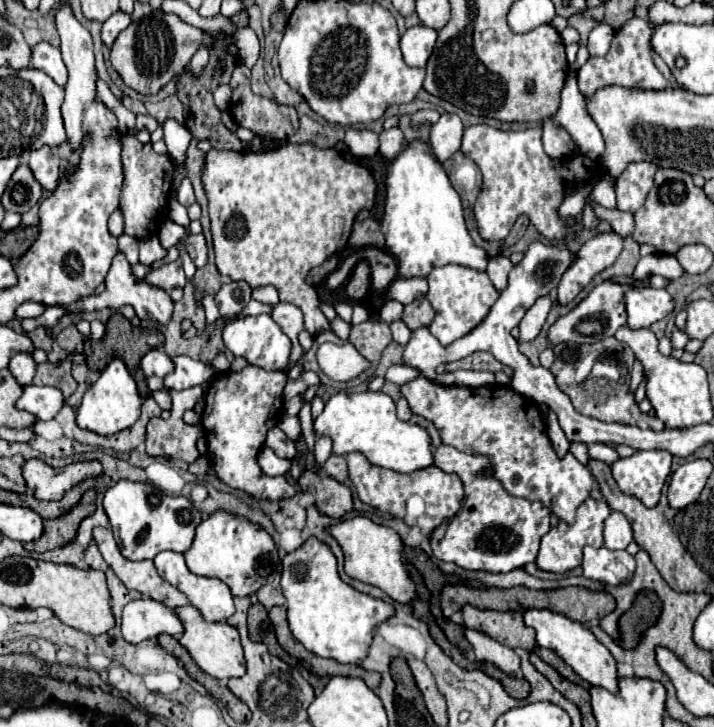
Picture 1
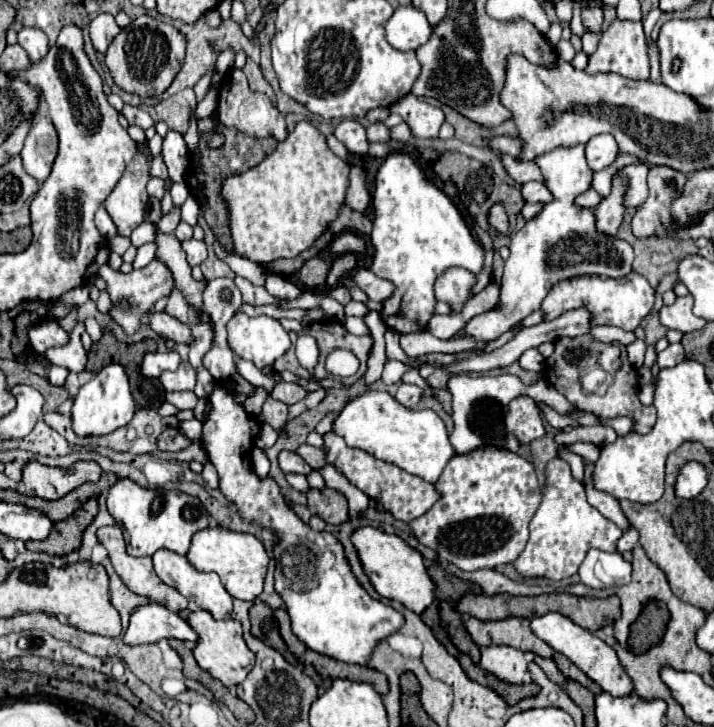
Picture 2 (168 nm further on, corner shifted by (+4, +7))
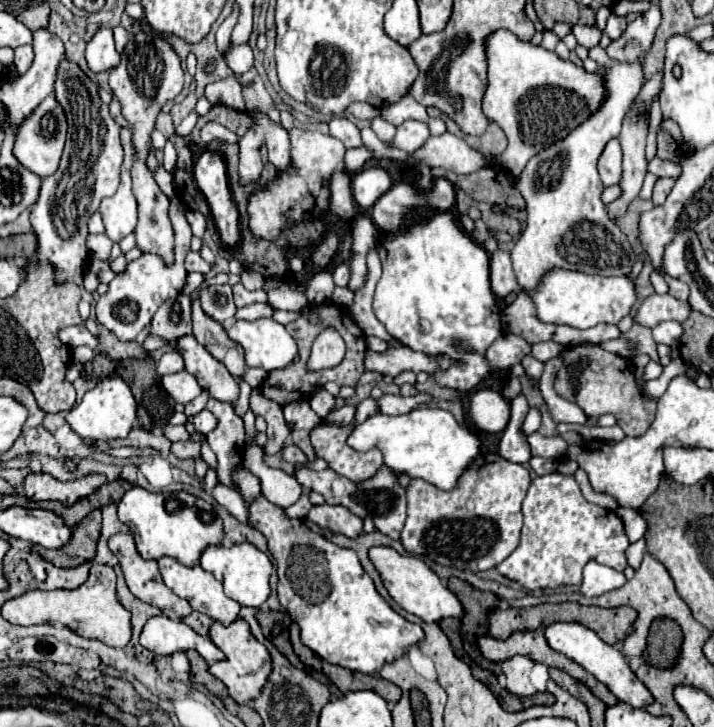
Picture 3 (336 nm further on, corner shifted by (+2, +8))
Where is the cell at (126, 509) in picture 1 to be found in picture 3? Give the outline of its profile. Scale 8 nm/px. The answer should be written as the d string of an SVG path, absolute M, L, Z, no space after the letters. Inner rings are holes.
M134 485L118 501L118 519L130 527L136 549L144 559L160 559L170 555L188 567L198 565L202 551L208 545L222 543L224 537L222 519L216 515L214 507L186 491L150 493Z

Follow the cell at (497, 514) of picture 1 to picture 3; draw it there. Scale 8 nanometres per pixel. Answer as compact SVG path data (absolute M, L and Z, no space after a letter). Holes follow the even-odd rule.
M498 453L480 455L450 491L442 491L422 479L412 479L406 489L408 519L400 537L402 545L412 555L424 555L456 569L486 571L496 567L518 547L522 527L520 507L528 487L528 469L502 459Z

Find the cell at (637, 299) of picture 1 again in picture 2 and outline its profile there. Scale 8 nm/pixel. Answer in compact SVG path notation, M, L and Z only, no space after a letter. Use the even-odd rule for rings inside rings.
M630 272L624 278L600 278L600 276L582 276L582 278L566 278L552 286L548 296L544 298L540 312L544 314L544 322L562 316L568 310L586 308L590 312L590 324L608 324L618 326L622 330L634 330L640 320L652 310L654 304L654 288L648 284L644 276L638 272Z

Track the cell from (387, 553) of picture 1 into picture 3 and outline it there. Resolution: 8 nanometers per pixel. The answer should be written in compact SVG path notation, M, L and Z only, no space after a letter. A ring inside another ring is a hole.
M372 547L370 549L370 561L374 563L376 571L380 573L386 591L390 597L408 613L418 615L426 623L436 623L442 617L462 617L462 605L456 599L456 595L444 587L438 579L438 575L418 557L414 555L400 555L392 547Z

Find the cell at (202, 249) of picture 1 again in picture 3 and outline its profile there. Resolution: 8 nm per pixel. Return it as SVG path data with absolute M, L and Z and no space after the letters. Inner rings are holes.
M190 251L188 255L186 255L186 271L190 273L190 271L198 271L198 273L208 273L212 269L212 265L210 263L206 263L202 257L200 257L200 253L198 251Z

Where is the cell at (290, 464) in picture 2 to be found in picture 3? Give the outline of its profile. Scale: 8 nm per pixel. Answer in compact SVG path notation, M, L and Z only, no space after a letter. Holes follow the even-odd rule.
M308 467L296 469L294 477L302 487L322 493L326 503L344 505L362 519L372 517L376 529L380 529L384 535L390 535L394 531L398 533L404 527L404 521L406 521L406 491L398 485L396 473L392 469L388 469L388 467L382 467L372 479L366 479L362 483L352 483L350 479L338 475L336 471L330 471L330 469L312 471Z

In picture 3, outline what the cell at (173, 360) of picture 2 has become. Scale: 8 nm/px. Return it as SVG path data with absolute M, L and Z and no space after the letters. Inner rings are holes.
M168 349L164 355L162 355L162 359L156 363L156 371L158 371L158 375L162 377L162 375L168 375L168 373L178 373L178 371L182 371L184 369L184 359L182 359L182 355L178 353L178 351L174 351L174 349Z

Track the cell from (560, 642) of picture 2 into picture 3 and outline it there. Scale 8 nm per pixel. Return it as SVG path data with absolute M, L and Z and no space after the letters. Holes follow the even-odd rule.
M552 623L550 627L544 629L544 635L546 635L546 641L552 649L556 649L558 653L566 655L568 659L576 661L580 667L584 667L588 673L592 673L598 681L602 681L620 701L632 705L632 707L646 707L648 703L652 703L652 693L644 687L642 681L638 681L638 677L632 673L632 669L628 667L624 655L604 643L592 629L580 625L580 623Z

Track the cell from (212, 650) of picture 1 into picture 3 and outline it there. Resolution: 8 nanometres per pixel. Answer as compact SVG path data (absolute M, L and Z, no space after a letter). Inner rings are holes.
M236 619L228 627L214 621L210 625L210 639L226 655L224 661L218 661L218 663L210 665L210 673L214 677L218 677L228 687L230 697L236 703L250 703L254 697L258 697L258 693L260 693L268 673L270 673L270 653L268 653L268 649L254 639L254 635L250 633L250 627L244 619Z

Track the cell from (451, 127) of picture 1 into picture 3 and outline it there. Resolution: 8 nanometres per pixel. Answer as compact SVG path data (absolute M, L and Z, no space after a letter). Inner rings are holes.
M406 121L398 127L398 133L394 137L394 147L402 149L402 151L416 151L418 147L424 145L424 141L430 137L430 129L428 123L422 121Z

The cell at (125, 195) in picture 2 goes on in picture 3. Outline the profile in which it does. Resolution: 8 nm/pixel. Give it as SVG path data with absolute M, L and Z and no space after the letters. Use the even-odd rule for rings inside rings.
M122 128L120 139L124 145L124 163L122 163L122 181L116 191L116 195L102 199L100 203L100 213L106 225L106 235L112 241L120 241L128 233L134 231L138 213L136 213L136 199L132 193L132 179L130 179L130 169L134 163L134 149L128 143L131 131L128 128Z

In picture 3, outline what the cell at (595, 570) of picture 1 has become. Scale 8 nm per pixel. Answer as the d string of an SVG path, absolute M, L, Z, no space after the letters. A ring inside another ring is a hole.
M590 561L584 567L584 581L580 585L580 591L586 597L598 597L622 587L624 583L626 583L626 577L622 571L614 571L612 567Z

